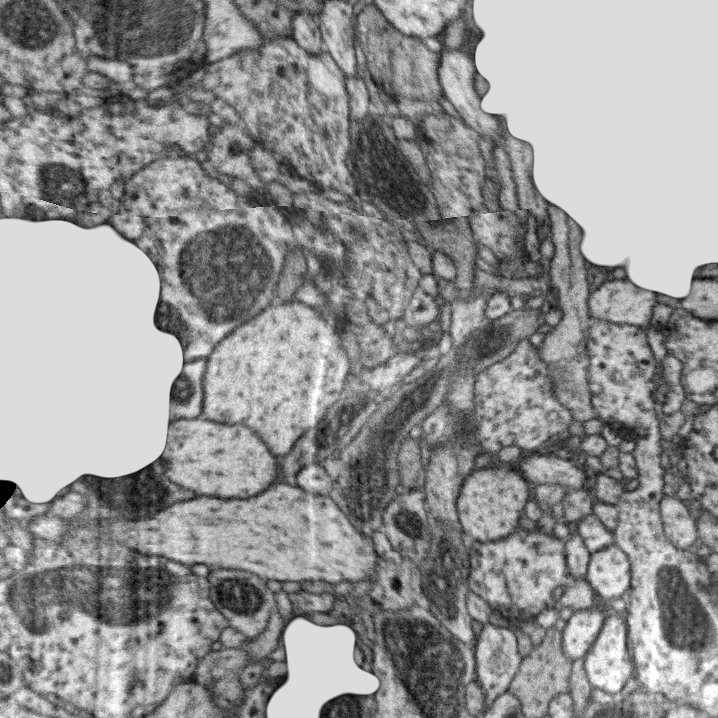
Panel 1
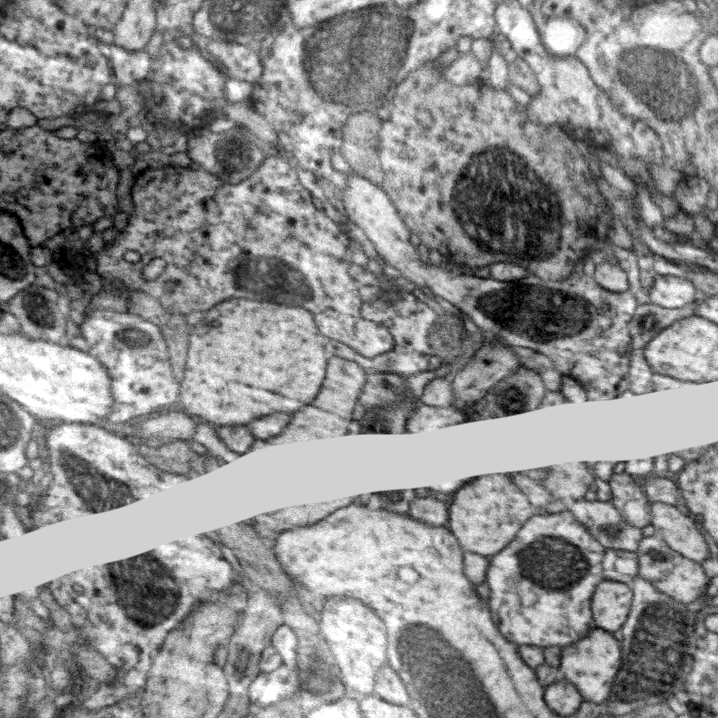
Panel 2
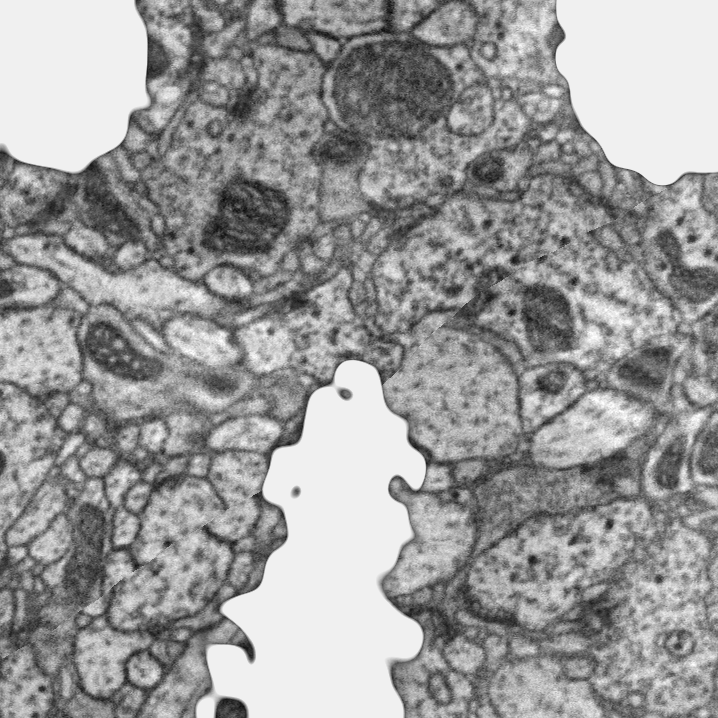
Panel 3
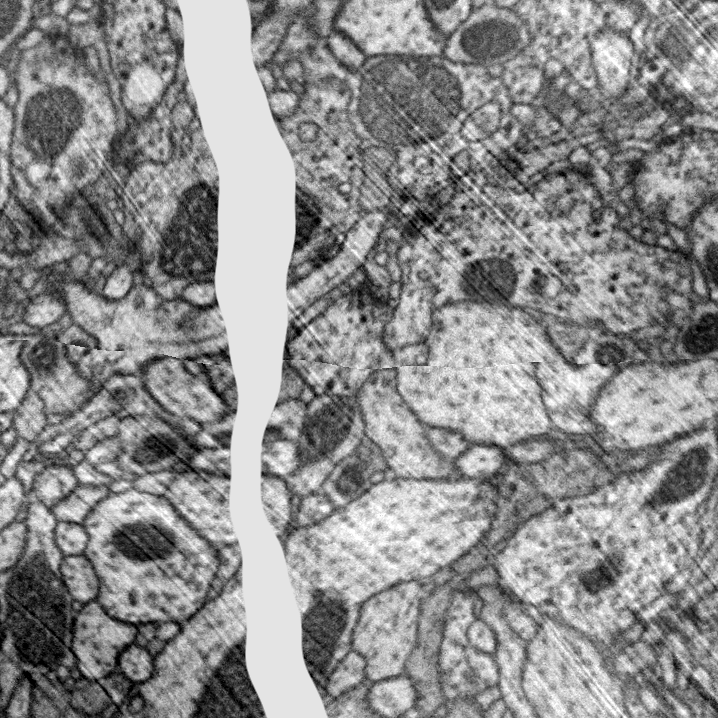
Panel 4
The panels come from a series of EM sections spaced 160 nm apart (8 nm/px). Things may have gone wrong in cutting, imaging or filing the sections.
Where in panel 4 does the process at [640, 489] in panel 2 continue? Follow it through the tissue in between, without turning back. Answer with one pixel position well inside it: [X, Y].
[55, 480]

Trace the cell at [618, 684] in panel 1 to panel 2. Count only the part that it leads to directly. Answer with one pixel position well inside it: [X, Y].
[594, 662]

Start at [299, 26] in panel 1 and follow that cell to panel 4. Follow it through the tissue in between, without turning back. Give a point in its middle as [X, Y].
[487, 37]

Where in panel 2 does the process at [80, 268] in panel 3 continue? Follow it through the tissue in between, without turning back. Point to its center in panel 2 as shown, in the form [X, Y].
[583, 327]

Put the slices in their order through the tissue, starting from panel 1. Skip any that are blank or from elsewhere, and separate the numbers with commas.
1, 3, 4, 2

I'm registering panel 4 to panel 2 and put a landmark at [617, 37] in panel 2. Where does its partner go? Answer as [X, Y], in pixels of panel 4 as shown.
[92, 75]

